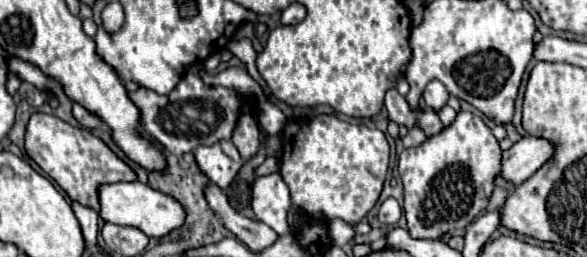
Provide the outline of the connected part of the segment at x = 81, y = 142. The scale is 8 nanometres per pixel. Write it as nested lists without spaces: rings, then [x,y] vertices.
[[[33,113],[25,133],[25,155],[35,161],[67,195],[69,199],[91,207],[99,213],[99,187],[105,183],[137,181],[137,173],[119,159],[99,137],[87,129],[73,127],[59,117]]]

